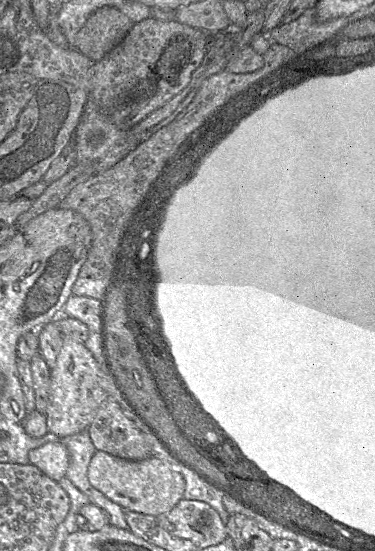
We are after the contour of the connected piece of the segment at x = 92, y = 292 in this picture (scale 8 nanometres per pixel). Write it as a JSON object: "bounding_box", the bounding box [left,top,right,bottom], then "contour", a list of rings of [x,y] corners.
{"bounding_box":[58,43,296,300],"contour":[[[271,43],[263,54],[263,66],[252,73],[233,73],[222,70],[206,78],[193,100],[170,123],[154,132],[108,170],[97,172],[87,181],[74,187],[58,207],[70,209],[83,216],[92,230],[92,244],[87,258],[72,286],[72,294],[102,300],[112,272],[113,259],[122,231],[133,210],[167,159],[177,147],[225,101],[250,83],[264,76],[296,53],[285,45]]]}

